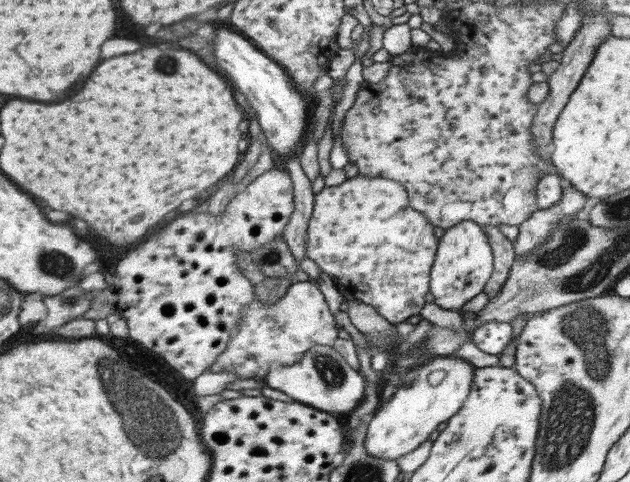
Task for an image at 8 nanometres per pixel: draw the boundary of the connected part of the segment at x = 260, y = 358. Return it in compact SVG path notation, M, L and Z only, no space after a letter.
M309 281L294 282L289 285L282 298L271 306L262 304L254 298L243 311L237 330L230 337L230 343L226 351L218 355L214 363L210 365L211 371L231 371L239 379L264 380L271 367L275 365L294 365L303 356L318 345L333 346L339 336L338 325L330 312L329 305L318 284Z

